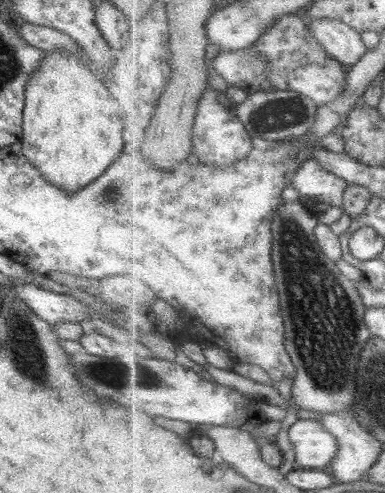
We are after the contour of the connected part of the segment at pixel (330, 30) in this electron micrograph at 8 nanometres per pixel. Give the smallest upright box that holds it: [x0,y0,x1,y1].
[311,20,369,66]

